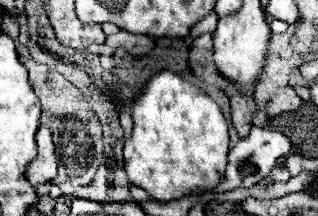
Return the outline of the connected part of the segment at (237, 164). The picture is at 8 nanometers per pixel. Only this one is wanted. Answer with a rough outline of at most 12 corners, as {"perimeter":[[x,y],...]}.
{"perimeter":[[252,127],[228,153],[224,193],[262,181],[292,143]]}

